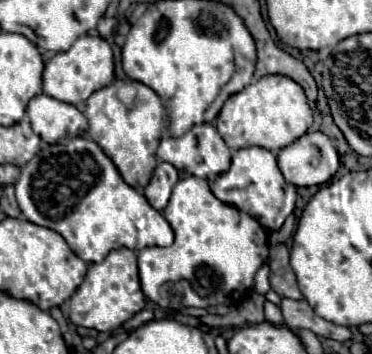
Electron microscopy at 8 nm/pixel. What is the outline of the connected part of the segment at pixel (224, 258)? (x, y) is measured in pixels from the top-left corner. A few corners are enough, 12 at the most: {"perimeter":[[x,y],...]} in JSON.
{"perimeter":[[182,178],[164,208],[176,240],[138,250],[162,308],[240,302],[266,230]]}

